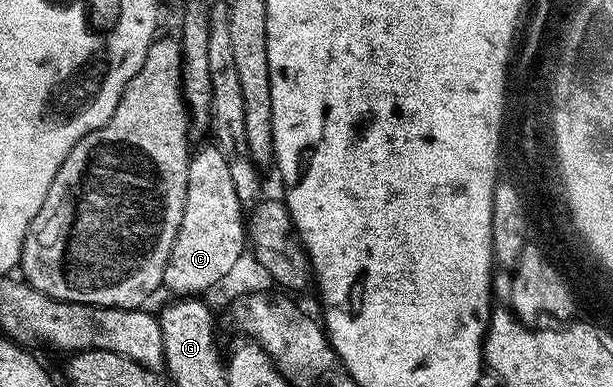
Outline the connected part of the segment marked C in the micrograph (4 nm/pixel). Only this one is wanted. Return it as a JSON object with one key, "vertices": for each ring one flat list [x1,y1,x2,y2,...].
{"vertices":[[210,143,190,154,187,162,187,194,185,195,185,211,181,215,181,227,177,231,177,239,173,243,173,251,167,260,162,288,168,289,171,295,203,295,206,289,223,281,239,265,243,257,243,249,248,248,245,228,245,208,238,201,237,190,233,185,230,165,226,155,215,143]]}

